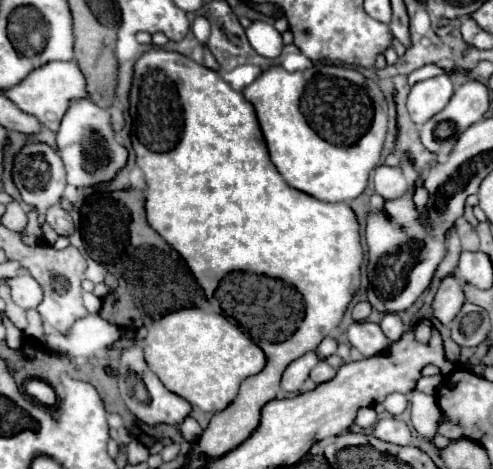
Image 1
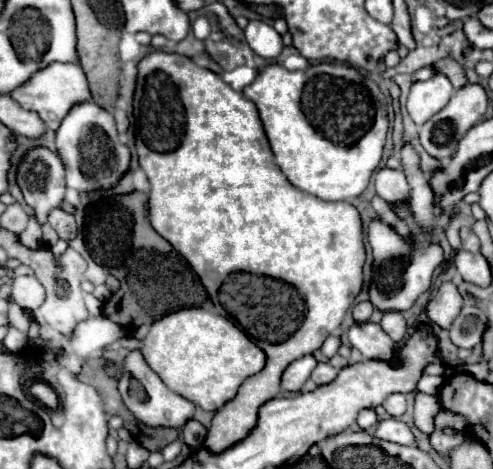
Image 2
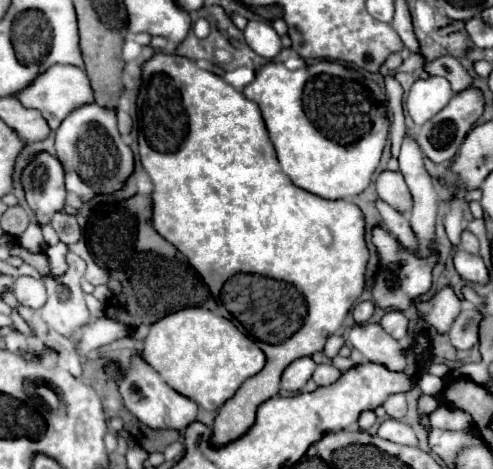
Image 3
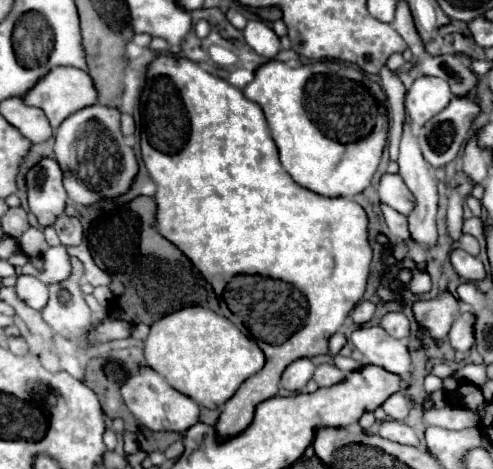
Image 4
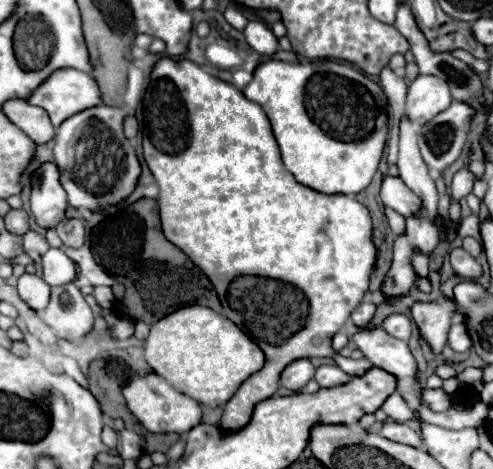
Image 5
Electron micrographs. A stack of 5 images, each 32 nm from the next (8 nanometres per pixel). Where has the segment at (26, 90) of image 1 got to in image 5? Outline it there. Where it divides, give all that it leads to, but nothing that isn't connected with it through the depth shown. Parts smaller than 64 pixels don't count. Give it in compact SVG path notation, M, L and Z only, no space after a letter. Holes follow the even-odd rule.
M64 68L56 70L44 84L40 84L28 102L44 108L50 114L52 124L60 126L66 118L102 104L102 96L90 74Z

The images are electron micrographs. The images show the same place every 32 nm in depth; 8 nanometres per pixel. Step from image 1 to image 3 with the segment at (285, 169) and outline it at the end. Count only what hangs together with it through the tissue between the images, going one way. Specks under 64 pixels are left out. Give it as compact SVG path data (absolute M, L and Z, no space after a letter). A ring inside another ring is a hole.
M268 62L244 88L244 96L258 102L278 162L296 186L330 200L366 190L388 136L386 94L376 82L370 84L360 74L352 78L350 68L336 62L316 62L298 70Z

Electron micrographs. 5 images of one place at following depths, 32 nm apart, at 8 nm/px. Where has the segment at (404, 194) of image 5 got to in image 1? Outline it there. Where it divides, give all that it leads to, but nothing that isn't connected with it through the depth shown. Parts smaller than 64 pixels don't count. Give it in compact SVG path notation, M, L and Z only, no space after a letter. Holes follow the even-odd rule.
M378 166L374 170L374 186L376 186L376 192L384 200L396 200L402 194L406 194L408 188L410 188L402 170L400 168L390 168L390 166Z

